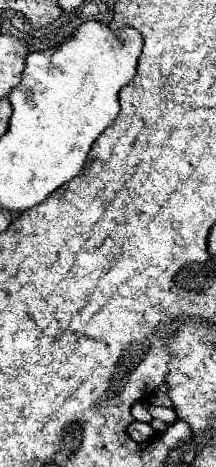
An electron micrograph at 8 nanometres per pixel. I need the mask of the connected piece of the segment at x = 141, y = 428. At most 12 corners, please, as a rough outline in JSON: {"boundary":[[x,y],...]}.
{"boundary":[[139,421],[127,427],[137,443],[149,441],[155,435],[149,423]]}

